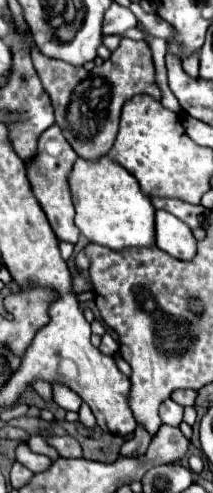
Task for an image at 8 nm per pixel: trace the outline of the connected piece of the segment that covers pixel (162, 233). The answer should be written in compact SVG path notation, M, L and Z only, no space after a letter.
M155 212L155 246L179 260L191 260L197 240L187 224L181 224L169 212Z

